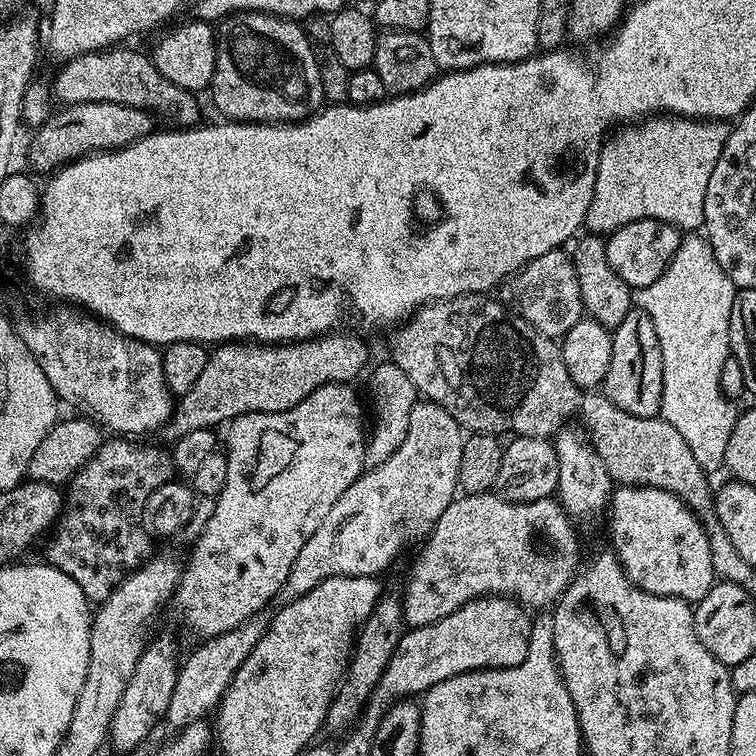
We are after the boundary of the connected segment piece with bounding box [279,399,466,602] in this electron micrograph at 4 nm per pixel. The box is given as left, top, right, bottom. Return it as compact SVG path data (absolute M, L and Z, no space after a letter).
M433 400L417 402L410 410L410 426L402 446L386 462L369 467L330 506L322 526L298 550L279 599L287 602L298 598L331 576L379 577L411 540L427 537L442 518L442 510L458 495L458 466L462 463L465 435L445 408Z

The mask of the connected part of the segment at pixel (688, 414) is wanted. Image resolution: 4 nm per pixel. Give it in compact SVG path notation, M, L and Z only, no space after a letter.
M700 234L683 237L662 278L639 289L635 307L650 314L662 346L662 406L660 416L682 434L698 466L709 474L724 468L726 442L738 415L720 385L722 366L730 358L730 310L738 289L718 266L714 250Z

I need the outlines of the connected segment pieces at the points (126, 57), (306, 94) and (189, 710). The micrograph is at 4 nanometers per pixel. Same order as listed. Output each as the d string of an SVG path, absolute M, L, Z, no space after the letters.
M116 46L111 50L87 52L59 65L60 73L50 88L61 105L85 104L86 102L114 102L122 106L134 106L160 116L176 116L180 128L190 128L200 116L200 104L193 93L174 86L154 66L151 55L135 52L128 46Z
M235 12L232 16L226 16L219 21L215 29L216 38L216 73L212 75L210 93L216 108L221 112L223 119L228 122L295 122L306 120L309 116L320 111L324 100L324 80L320 77L320 64L312 53L312 44L308 41L306 33L300 29L301 25L295 20L289 20L282 16L272 16L268 12Z
M267 611L254 614L234 630L207 637L185 660L183 657L176 674L174 694L170 698L166 717L166 724L169 724L172 730L183 730L188 724L203 721L204 715L208 711L211 713L217 707L228 688L228 684L234 678L235 672L242 666L250 652L254 650L259 639L266 634L269 619Z

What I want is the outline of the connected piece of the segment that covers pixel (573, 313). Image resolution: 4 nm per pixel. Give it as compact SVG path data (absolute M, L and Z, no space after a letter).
M567 251L547 252L522 266L515 276L499 285L498 296L512 311L519 314L534 330L544 336L563 338L574 322L585 319L582 290L578 290L578 274Z

